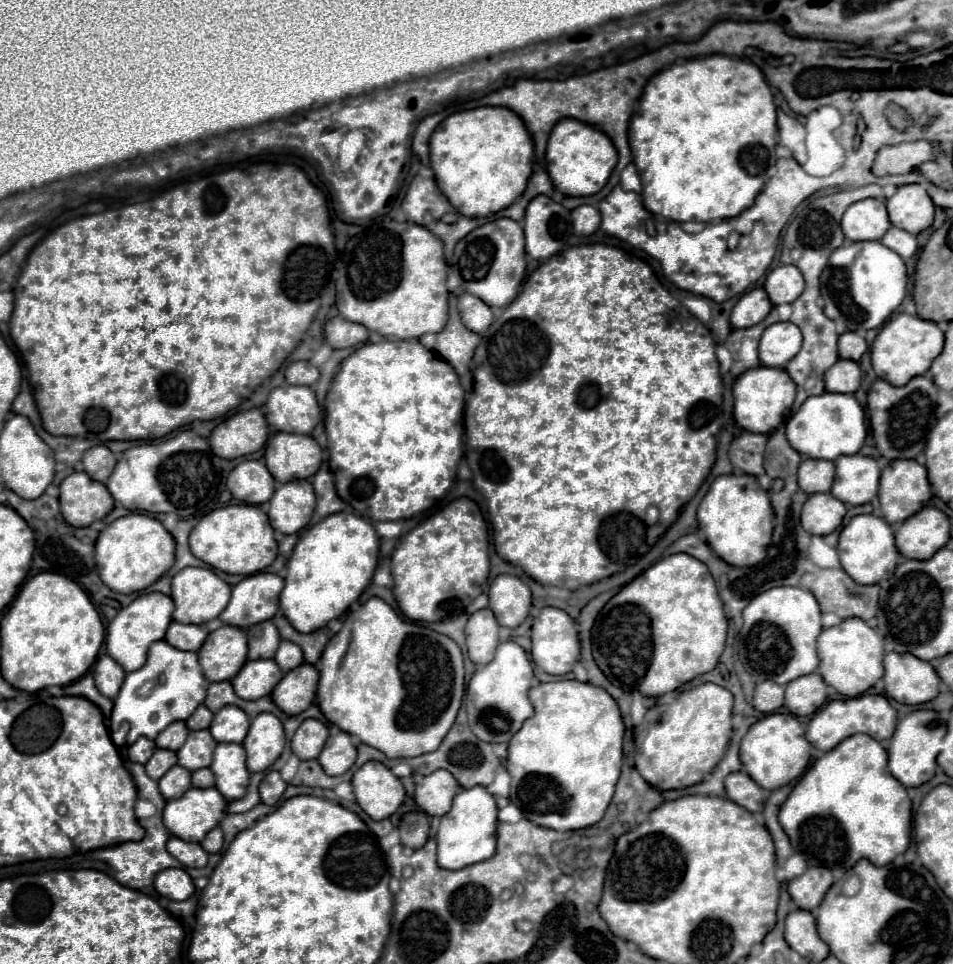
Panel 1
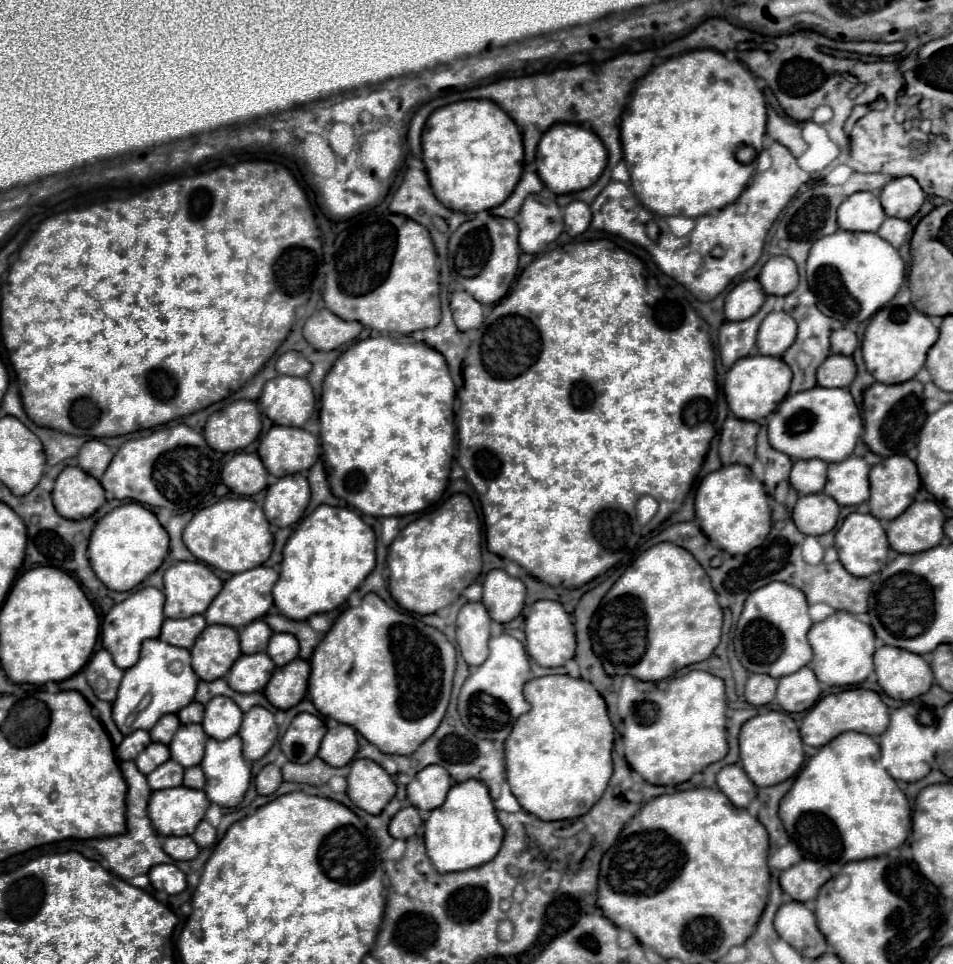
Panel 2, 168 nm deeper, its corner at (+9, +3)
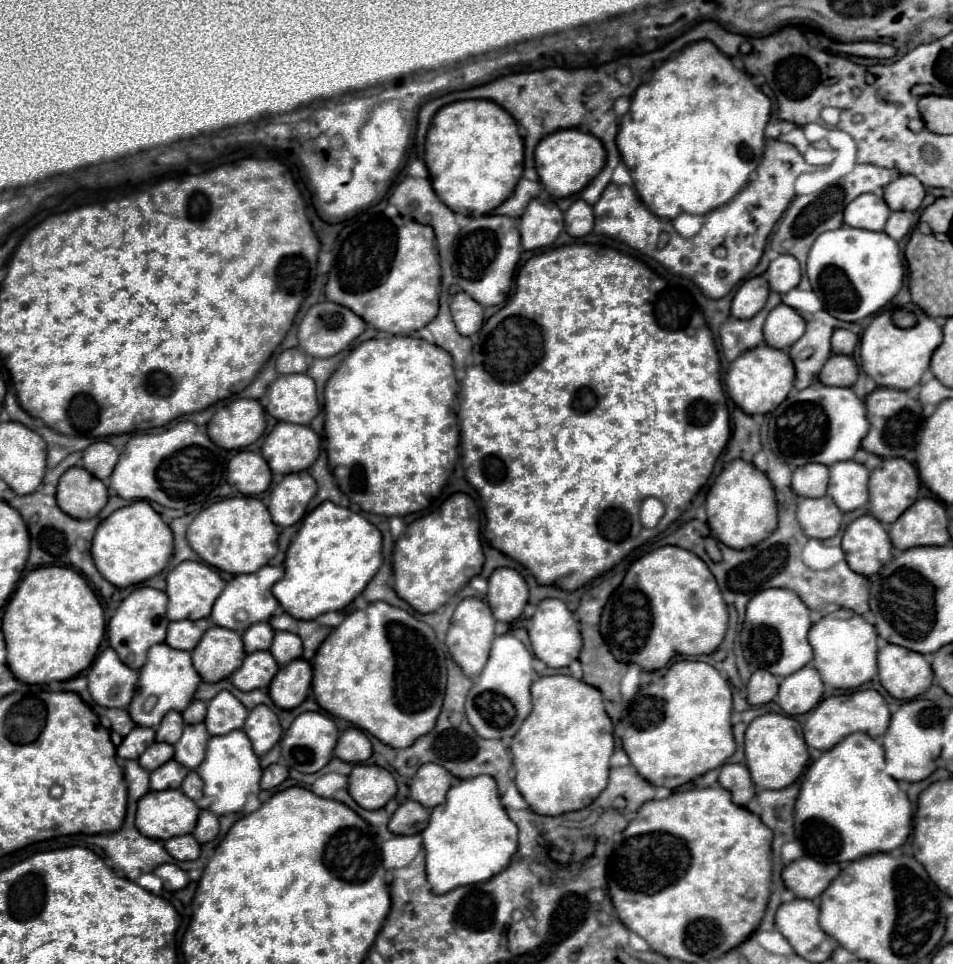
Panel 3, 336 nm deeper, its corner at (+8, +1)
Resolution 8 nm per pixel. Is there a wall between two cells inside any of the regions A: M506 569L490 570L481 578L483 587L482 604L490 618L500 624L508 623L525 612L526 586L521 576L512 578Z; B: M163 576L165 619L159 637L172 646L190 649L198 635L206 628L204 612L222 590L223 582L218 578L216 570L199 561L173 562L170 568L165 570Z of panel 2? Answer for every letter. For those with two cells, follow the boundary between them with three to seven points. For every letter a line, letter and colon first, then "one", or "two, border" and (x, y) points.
A: one
B: two, border (202, 615), (191, 615), (185, 618), (167, 617), (165, 619)

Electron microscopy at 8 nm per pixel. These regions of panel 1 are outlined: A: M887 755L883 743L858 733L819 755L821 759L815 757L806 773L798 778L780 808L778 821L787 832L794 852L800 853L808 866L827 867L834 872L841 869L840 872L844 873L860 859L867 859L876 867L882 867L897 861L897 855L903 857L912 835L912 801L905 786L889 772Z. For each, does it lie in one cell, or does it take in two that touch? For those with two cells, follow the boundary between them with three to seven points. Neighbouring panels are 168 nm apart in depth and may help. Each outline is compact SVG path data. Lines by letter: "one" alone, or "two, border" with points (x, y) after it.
A: one

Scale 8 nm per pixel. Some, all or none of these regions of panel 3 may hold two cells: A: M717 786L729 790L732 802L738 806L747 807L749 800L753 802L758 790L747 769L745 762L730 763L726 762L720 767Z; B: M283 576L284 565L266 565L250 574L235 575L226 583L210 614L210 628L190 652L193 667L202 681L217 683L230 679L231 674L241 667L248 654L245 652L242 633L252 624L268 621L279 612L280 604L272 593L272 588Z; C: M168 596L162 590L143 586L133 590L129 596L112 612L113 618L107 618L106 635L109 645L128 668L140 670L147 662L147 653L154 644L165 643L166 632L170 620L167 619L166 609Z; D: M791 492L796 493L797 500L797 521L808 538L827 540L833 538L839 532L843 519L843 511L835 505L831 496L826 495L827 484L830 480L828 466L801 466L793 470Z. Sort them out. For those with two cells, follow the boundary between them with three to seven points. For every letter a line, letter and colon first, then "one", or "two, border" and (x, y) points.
A: one
B: two, border (211, 624), (234, 629), (241, 635)
C: one
D: two, border (826, 495), (820, 497), (801, 496), (799, 498)

